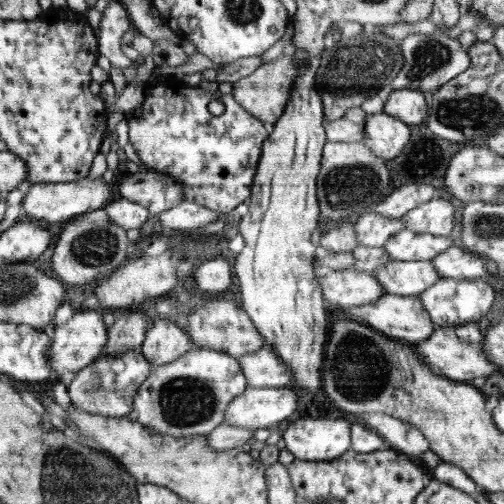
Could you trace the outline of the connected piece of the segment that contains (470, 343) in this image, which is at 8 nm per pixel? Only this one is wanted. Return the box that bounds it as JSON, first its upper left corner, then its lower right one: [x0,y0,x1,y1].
[415,322,496,383]

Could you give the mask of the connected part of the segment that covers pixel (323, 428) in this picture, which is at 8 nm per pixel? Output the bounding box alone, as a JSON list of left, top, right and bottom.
[281,420,352,462]

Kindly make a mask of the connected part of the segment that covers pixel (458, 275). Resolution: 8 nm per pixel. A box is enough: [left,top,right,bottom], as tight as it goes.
[432,245,486,280]

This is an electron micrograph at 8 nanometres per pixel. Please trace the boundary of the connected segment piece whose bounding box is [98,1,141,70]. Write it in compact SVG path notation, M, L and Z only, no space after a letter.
M111 1L106 6L106 10L102 12L102 18L100 18L100 25L98 26L99 55L104 55L111 65L118 66L122 70L141 63L140 60L132 62L120 49L120 40L124 33L130 29L131 22L126 7L116 1Z

